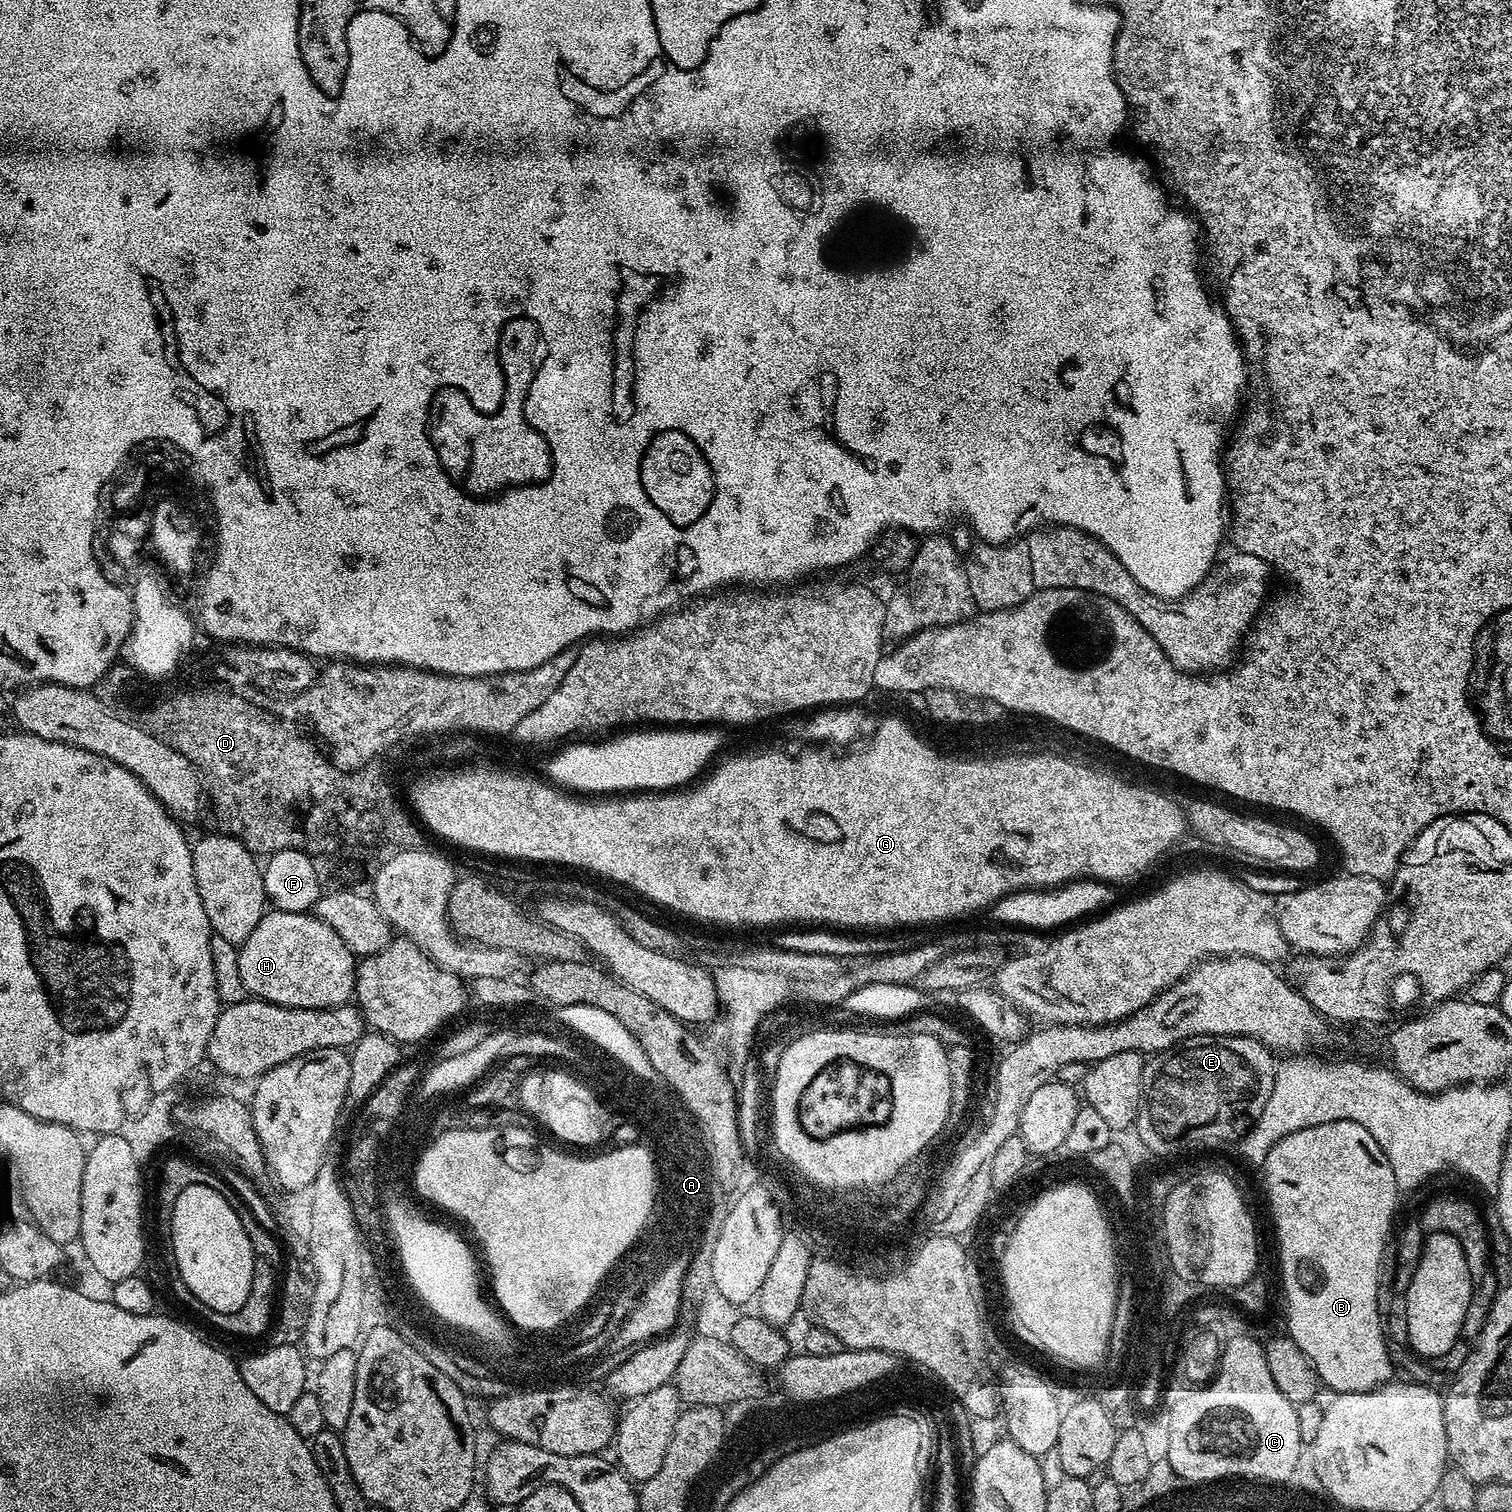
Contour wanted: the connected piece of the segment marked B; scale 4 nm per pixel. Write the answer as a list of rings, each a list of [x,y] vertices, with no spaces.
[[[1353,1120],[1326,1122],[1322,1126],[1310,1126],[1286,1134],[1286,1138],[1282,1138],[1272,1147],[1270,1154],[1266,1154],[1262,1171],[1264,1188],[1268,1191],[1268,1204],[1272,1207],[1272,1220],[1276,1223],[1276,1240],[1280,1243],[1280,1280],[1284,1283],[1284,1304],[1288,1307],[1287,1335],[1291,1336],[1298,1350],[1302,1350],[1302,1354],[1314,1366],[1321,1385],[1325,1389],[1332,1388],[1333,1393],[1368,1392],[1372,1388],[1379,1388],[1381,1384],[1389,1383],[1394,1376],[1394,1364],[1392,1368],[1392,1360],[1388,1357],[1389,1345],[1386,1343],[1377,1309],[1377,1269],[1378,1262],[1386,1254],[1384,1243],[1387,1242],[1388,1231],[1392,1228],[1398,1189],[1394,1182],[1394,1170],[1390,1170],[1386,1154],[1382,1154],[1382,1146],[1378,1146],[1378,1142],[1370,1138],[1370,1130],[1366,1130],[1366,1126],[1358,1126],[1358,1122]]]

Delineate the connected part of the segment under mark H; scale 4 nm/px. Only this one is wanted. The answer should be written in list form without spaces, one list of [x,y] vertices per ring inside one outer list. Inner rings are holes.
[[[265,911],[264,917],[254,926],[250,938],[239,945],[237,962],[237,974],[243,984],[243,991],[249,997],[257,1000],[265,1000],[278,1006],[287,1008],[336,1008],[340,1004],[347,1004],[353,999],[356,991],[356,966],[357,957],[322,922],[315,914],[306,912],[278,912]]]

